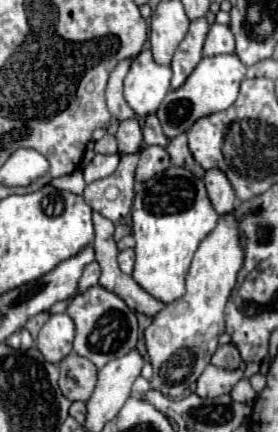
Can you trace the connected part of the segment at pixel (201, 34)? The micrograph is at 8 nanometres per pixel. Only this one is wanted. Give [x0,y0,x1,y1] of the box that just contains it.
[171,17,209,89]

